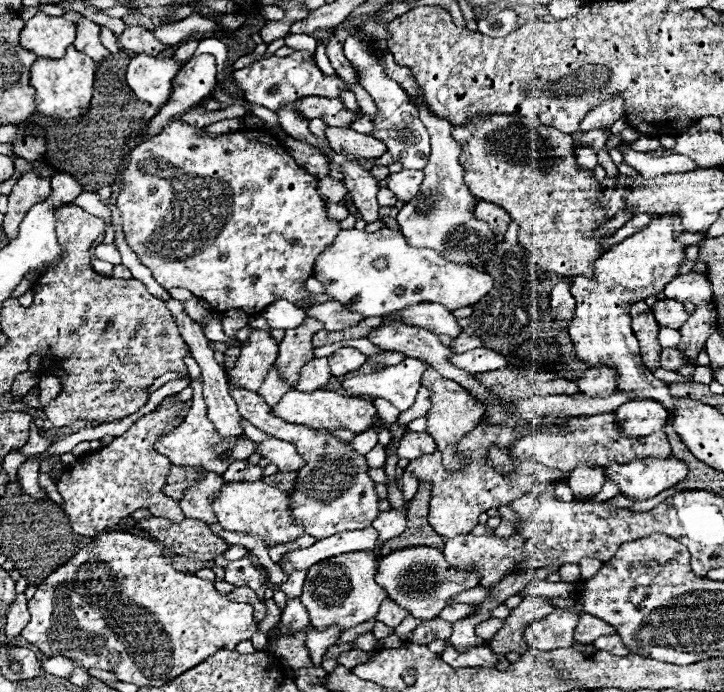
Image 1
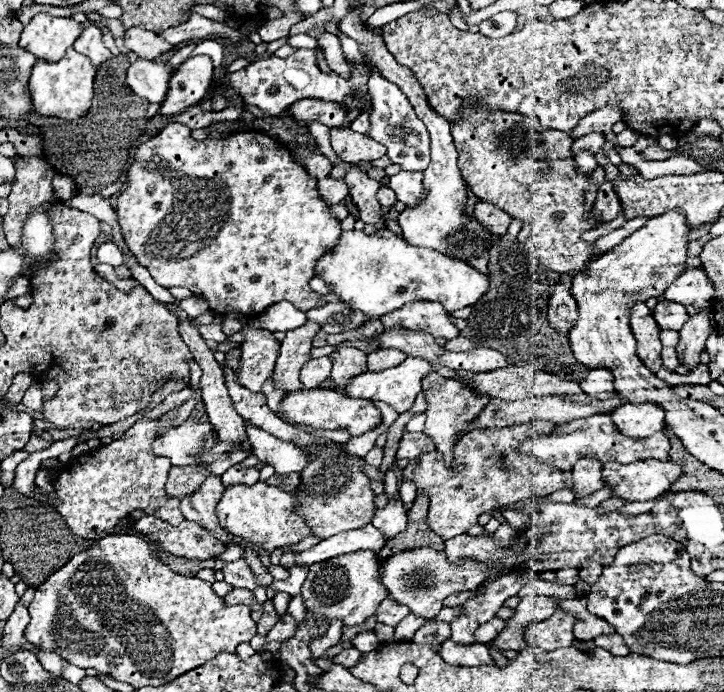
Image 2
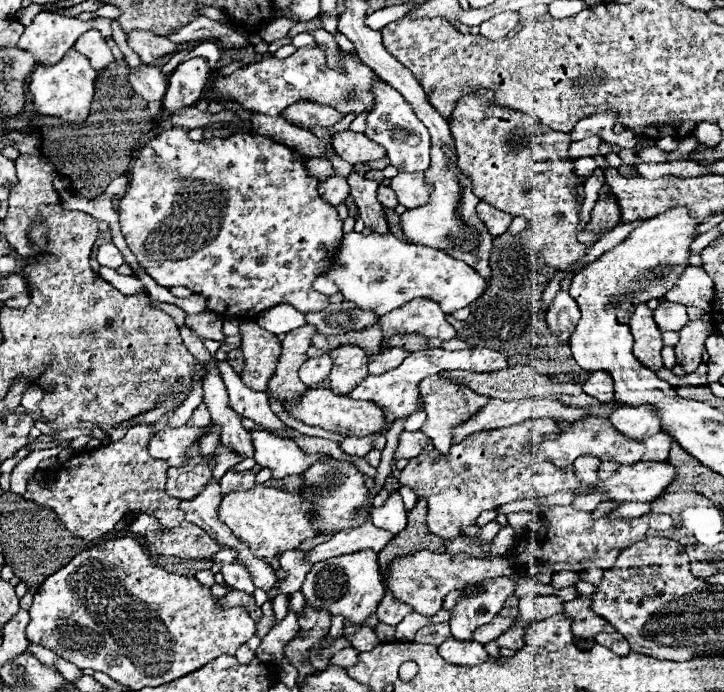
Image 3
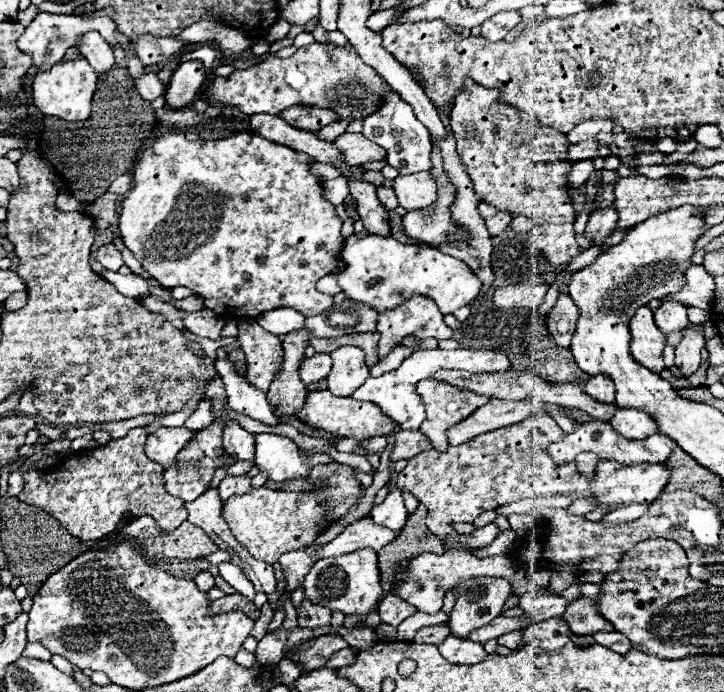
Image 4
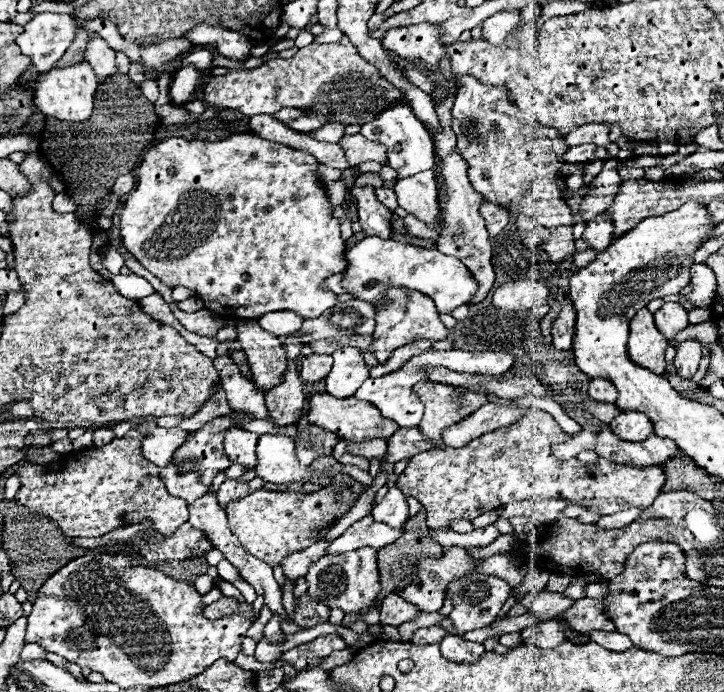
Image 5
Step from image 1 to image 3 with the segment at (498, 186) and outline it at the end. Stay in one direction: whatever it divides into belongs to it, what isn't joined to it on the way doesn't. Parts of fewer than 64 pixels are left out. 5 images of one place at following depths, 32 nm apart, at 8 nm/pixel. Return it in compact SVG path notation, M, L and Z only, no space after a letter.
M474 92L458 98L454 116L450 118L458 164L472 180L474 194L478 194L480 200L512 216L526 216L530 226L520 236L528 248L548 266L570 270L588 250L576 240L580 214L576 196L582 184L574 186L574 162L568 158L570 138L564 132L551 132L556 130L542 126L536 116L490 104L492 96L494 92Z

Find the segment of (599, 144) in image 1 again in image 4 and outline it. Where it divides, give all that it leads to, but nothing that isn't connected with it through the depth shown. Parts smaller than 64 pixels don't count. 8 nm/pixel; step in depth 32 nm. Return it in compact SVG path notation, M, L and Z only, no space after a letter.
M588 140L588 142L582 142L582 144L574 144L574 146L568 148L566 162L576 164L578 160L592 160L592 158L596 158L596 150L598 150L598 144L594 144L594 140Z

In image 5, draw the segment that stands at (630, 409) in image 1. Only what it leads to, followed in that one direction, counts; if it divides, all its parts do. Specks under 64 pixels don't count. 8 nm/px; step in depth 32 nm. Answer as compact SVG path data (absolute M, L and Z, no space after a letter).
M622 412L608 426L622 440L646 440L646 436L654 434L650 420L640 412Z

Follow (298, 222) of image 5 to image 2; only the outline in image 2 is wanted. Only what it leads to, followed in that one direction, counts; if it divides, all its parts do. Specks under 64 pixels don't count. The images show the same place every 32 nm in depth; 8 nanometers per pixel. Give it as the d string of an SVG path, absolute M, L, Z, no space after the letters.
M168 124L160 134L150 138L146 144L138 146L136 154L130 160L130 168L126 172L126 184L124 192L118 198L118 218L120 218L120 228L124 234L124 240L130 248L130 252L136 256L136 260L148 268L152 278L164 286L164 288L174 288L174 286L184 286L192 290L196 296L202 296L208 304L210 310L216 314L230 314L230 312L240 312L246 316L256 316L264 312L268 306L278 304L282 300L294 304L298 310L308 312L312 308L320 308L326 304L324 296L316 294L310 290L310 280L316 276L316 262L330 250L334 244L338 244L338 236L342 234L340 230L340 220L334 216L330 206L320 198L316 190L316 182L292 156L292 152L272 140L266 134L260 132L242 132L242 134L232 134L228 138L206 138L206 140L194 140L190 136L190 128L182 124Z

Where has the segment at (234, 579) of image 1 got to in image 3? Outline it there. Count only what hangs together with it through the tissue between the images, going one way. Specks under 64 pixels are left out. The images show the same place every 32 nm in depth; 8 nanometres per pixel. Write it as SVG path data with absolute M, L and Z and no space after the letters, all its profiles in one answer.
M222 564L220 568L224 580L228 586L232 586L234 590L240 590L240 592L246 592L246 594L252 594L254 592L254 584L250 580L250 574L246 572L244 564Z

